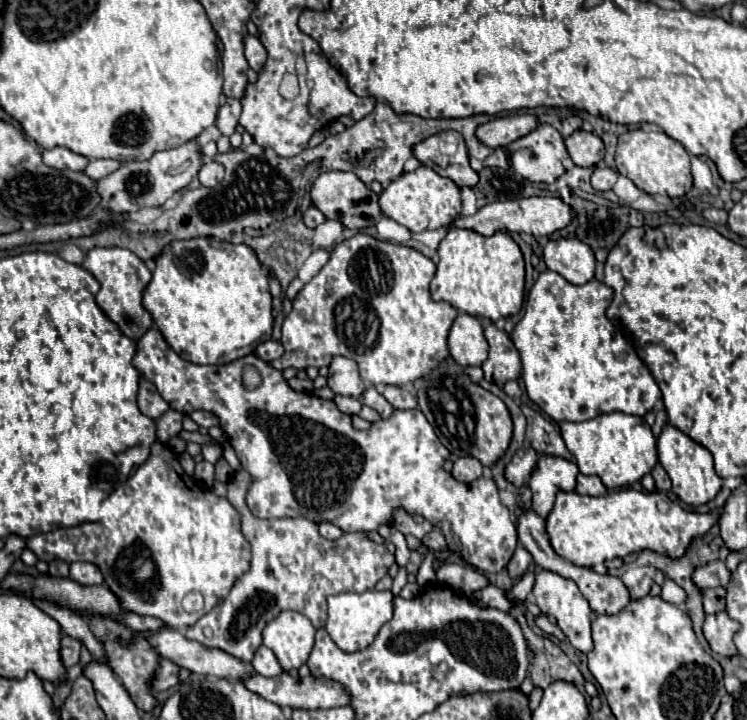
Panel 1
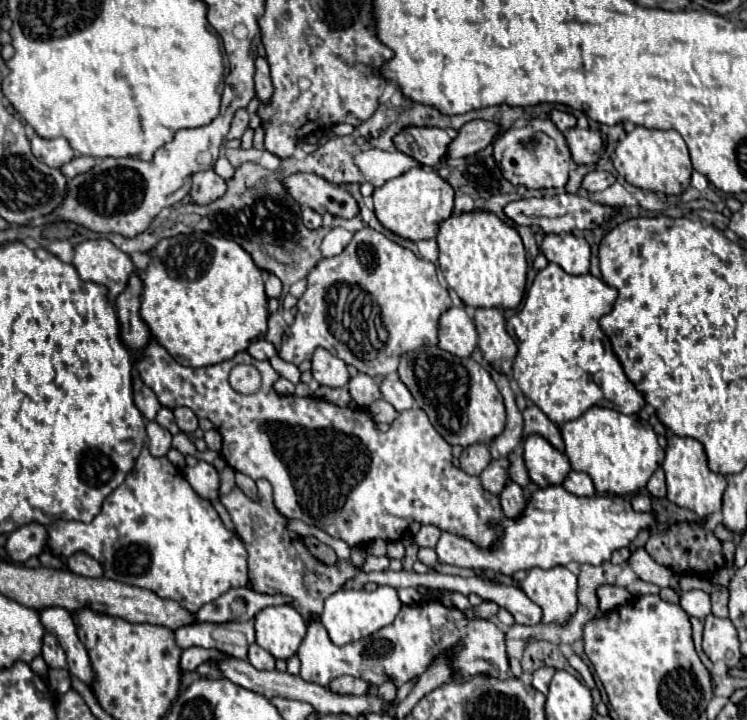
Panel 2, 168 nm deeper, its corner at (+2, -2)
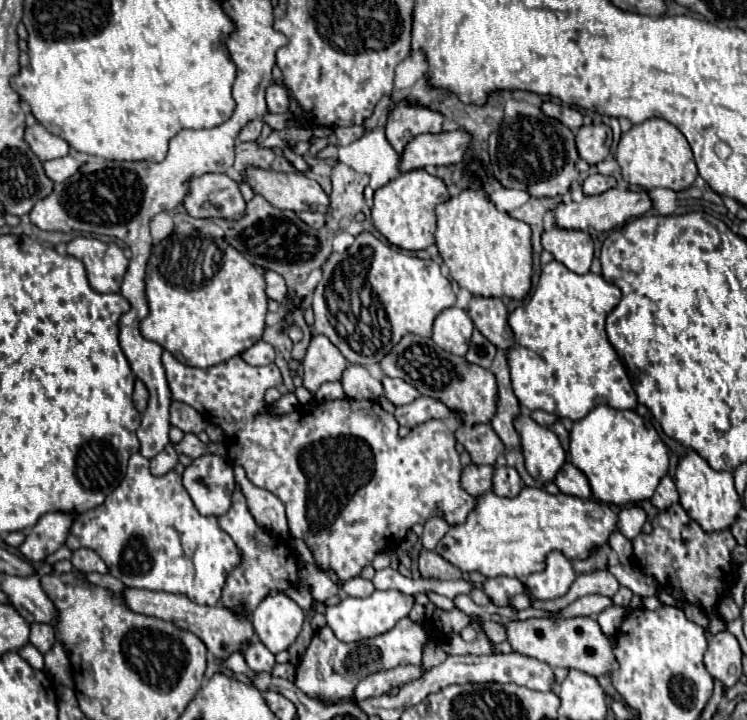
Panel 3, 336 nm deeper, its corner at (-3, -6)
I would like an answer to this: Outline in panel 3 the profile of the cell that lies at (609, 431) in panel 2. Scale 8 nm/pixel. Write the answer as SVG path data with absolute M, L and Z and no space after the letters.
M600 404L588 416L574 422L570 430L570 462L586 474L592 488L592 496L596 500L622 506L622 504L636 504L652 498L658 482L668 472L668 448L658 436L658 432L652 426L648 428L636 412L616 410L606 404Z

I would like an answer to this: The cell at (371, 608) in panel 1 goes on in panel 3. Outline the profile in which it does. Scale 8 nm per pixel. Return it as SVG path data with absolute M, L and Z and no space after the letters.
M386 590L386 592L374 592L368 598L354 598L354 596L342 596L342 600L334 606L328 606L326 610L326 620L332 632L336 634L338 640L342 642L356 642L364 638L374 638L378 634L388 632L394 628L394 624L408 616L414 606L414 598L406 596L398 590Z

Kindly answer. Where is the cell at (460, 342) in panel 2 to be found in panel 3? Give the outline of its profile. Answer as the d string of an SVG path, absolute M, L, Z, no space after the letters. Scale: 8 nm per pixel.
M452 306L446 308L446 312L440 312L438 318L434 320L432 340L446 352L466 356L472 332L474 332L474 324L468 312Z

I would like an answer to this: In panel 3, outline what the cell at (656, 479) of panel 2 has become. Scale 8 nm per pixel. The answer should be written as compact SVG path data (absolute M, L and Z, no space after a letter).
M664 476L664 478L660 480L660 484L658 484L654 496L650 498L650 502L652 502L656 508L660 508L660 510L664 510L664 508L668 508L670 504L676 504L676 502L678 502L678 492L676 492L674 480L672 480L670 476Z

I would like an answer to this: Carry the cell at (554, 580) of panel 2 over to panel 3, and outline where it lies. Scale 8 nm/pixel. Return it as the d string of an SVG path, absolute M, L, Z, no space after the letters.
M550 552L546 558L546 572L530 574L526 586L540 600L556 600L570 590L574 580L576 572L572 568L572 562L566 560L560 552Z

